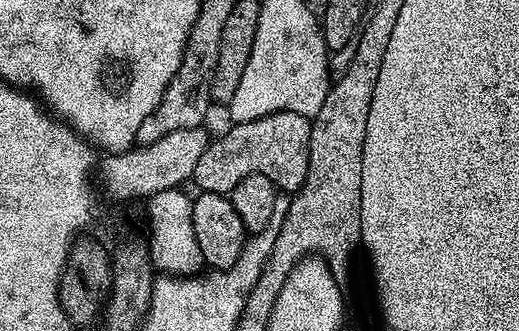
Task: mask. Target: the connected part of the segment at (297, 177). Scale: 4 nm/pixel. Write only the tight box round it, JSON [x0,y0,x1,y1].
[191,111,312,195]

